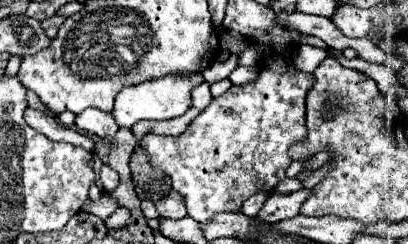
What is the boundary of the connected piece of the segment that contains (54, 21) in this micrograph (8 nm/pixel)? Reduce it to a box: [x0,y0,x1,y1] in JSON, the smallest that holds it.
[41,16,65,38]

